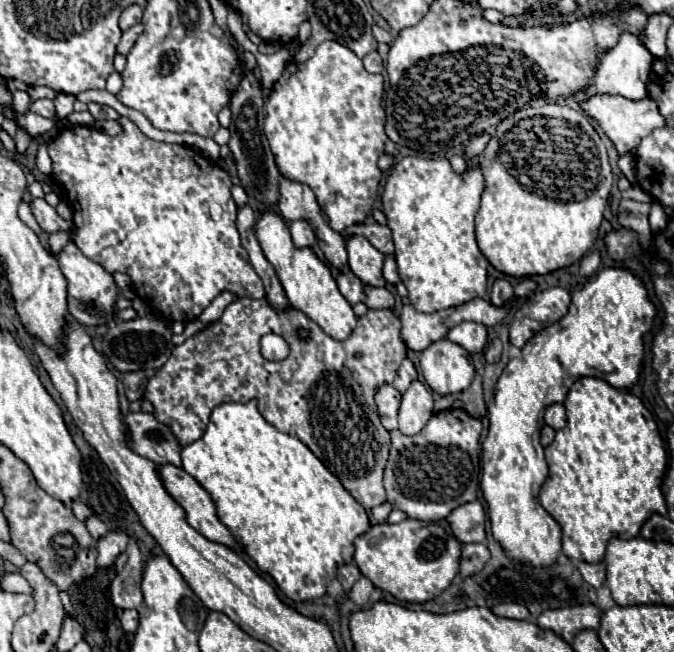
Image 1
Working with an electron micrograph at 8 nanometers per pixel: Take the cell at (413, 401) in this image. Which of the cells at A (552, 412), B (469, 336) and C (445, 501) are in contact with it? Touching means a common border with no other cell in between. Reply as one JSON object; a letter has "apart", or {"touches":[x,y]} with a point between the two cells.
{"A":"apart","B":"apart","C":{"touches":[416,433]}}

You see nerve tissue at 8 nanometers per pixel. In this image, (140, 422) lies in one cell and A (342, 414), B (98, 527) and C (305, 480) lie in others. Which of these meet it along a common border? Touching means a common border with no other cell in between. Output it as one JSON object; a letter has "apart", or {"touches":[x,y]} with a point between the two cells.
{"A":{"touches":[169,427]},"B":"apart","C":{"touches":[180,457]}}

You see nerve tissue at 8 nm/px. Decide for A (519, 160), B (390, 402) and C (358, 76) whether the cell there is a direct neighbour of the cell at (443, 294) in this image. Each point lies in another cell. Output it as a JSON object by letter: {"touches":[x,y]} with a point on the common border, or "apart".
{"A":{"touches":[477,212]},"B":"apart","C":{"touches":[381,185]}}

